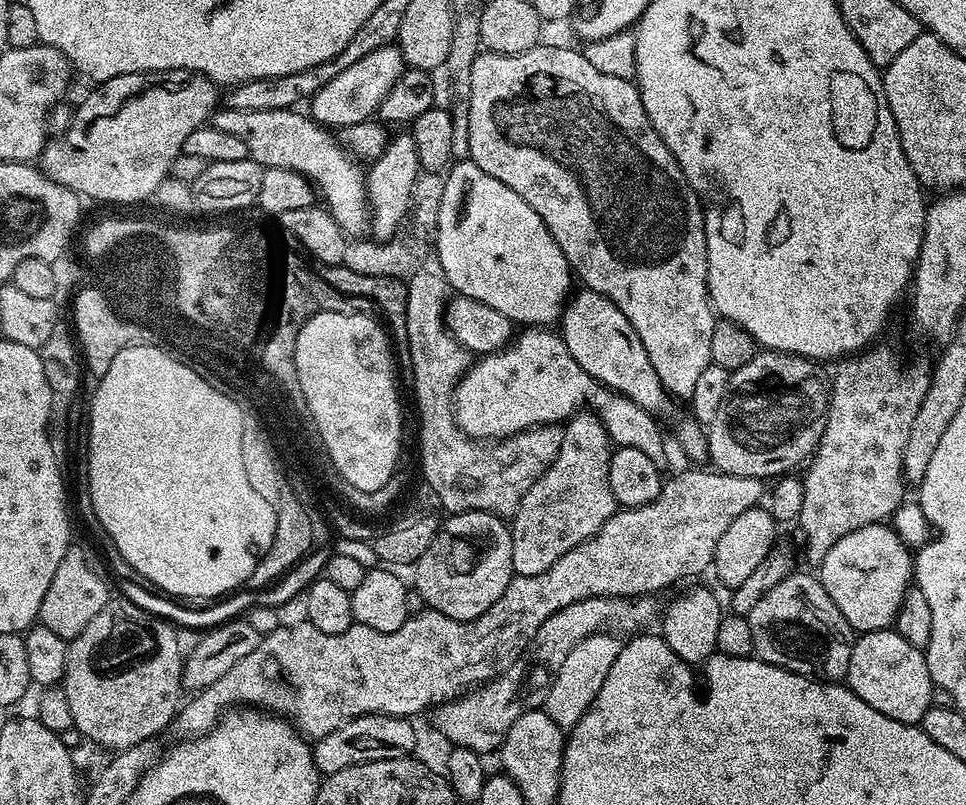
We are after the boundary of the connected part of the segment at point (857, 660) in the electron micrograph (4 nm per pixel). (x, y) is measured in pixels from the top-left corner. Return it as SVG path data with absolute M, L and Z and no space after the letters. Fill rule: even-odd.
M895 630L865 632L855 637L848 663L847 687L878 714L903 724L919 725L926 710L933 707L932 675L921 649L910 646Z

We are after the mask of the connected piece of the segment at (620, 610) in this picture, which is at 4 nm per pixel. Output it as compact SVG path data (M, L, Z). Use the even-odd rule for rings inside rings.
M591 596L585 600L574 602L574 606L566 606L558 610L558 614L550 614L542 626L538 626L538 634L528 643L524 654L509 666L500 676L495 676L492 680L487 680L485 684L477 684L476 687L468 689L467 692L461 692L455 700L448 700L445 704L435 705L430 712L430 723L441 731L455 747L465 747L466 750L472 750L479 754L486 752L495 753L500 744L506 738L510 726L514 726L517 716L522 711L522 705L516 699L520 696L520 691L524 688L524 675L528 672L531 664L552 664L559 666L563 662L564 656L574 650L576 644L581 644L587 636L594 636L600 633L604 634L636 634L652 620L652 615L656 612L655 599L652 596Z

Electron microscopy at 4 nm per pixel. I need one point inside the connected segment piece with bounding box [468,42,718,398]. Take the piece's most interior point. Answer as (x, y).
(577, 144)

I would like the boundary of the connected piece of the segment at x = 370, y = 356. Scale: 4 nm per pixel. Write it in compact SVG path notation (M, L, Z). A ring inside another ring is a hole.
M316 310L298 331L294 362L306 406L322 418L324 437L333 447L340 469L360 488L380 488L393 479L392 467L400 460L400 396L396 393L398 372L385 325L362 312L330 313Z

